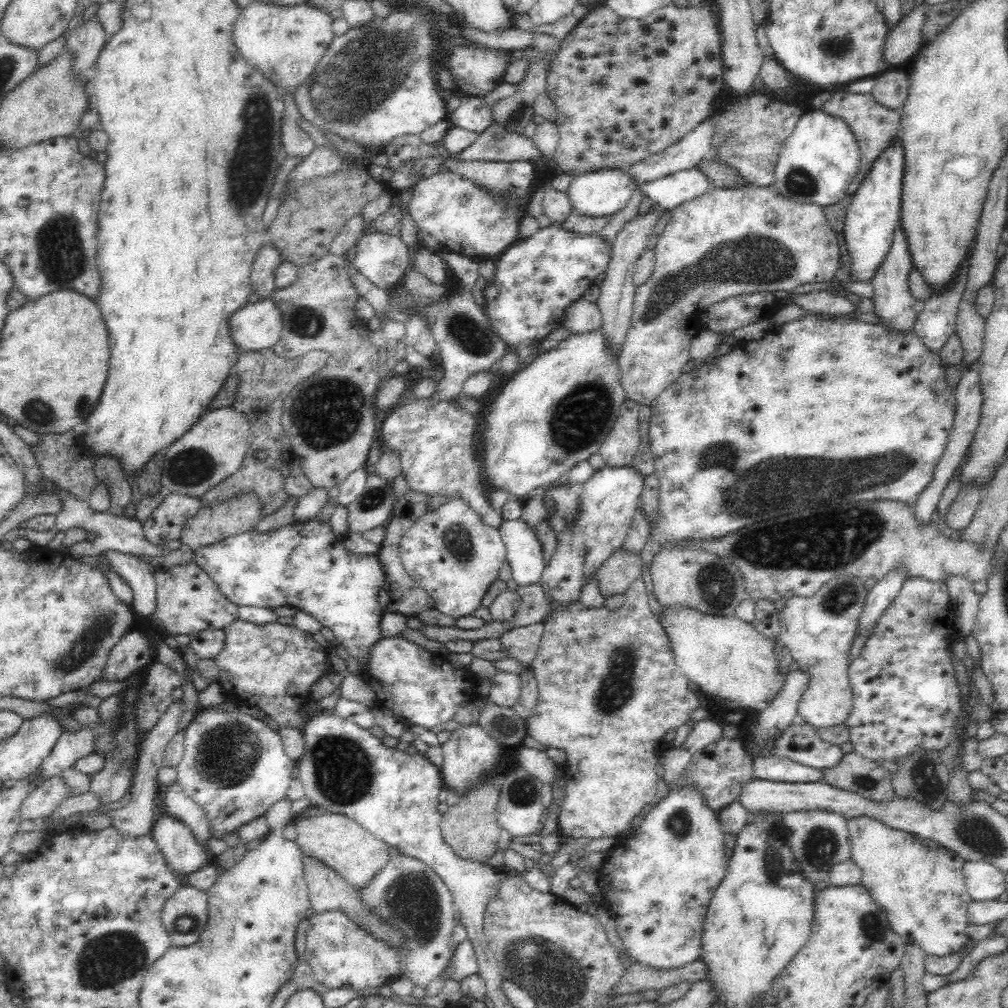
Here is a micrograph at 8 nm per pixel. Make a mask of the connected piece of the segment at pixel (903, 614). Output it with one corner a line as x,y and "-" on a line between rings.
923,578
905,580
892,604
873,626
856,660
848,667
853,710
845,725
850,728
849,740
859,756
878,765
897,763
910,759
919,751
940,753
957,742
956,733
965,706
960,696
951,647
957,638
952,597
946,582
928,582

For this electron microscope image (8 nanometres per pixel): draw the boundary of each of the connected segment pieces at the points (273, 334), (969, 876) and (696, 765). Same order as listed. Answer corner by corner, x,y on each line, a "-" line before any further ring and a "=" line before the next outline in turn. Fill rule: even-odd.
271,298
246,303
232,313
228,326
239,353
272,349
281,338
281,312
=
965,861
963,875
972,901
1004,899
1007,897
1005,872
986,861
=
722,736
716,743
702,748
693,755
690,767
684,770
684,774
680,776
676,786
679,787
686,783
698,783
702,793
704,793
706,805
718,812
736,801
744,784
754,779
754,760
754,755
740,740

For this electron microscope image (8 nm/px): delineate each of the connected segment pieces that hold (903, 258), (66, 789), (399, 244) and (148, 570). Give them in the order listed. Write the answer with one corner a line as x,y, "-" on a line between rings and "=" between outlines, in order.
899,221
896,223
896,230
894,230
892,246
890,246
890,250
888,250
886,256
883,258
884,262
880,262
880,266
876,268
876,272
874,272
874,276
872,276
872,280
870,281
874,289
872,296
875,306
874,313
883,320
882,325
890,329
900,330
901,332
913,330
916,315
920,309
920,302
914,298
908,286
909,274
916,268
912,255
910,255
910,250
906,232
902,227
902,222
=
54,776
28,793
20,806
20,815
23,820
45,819
52,815
62,802
74,795
64,777
=
370,232
359,240
353,266
360,275
364,276
364,279
368,279
370,285
380,290
390,291
400,280
404,270
408,268
410,259
407,253
410,258
410,250
406,248
400,237
=
104,552
114,570
118,572
133,590
132,610
140,616
153,613
155,603
156,569
149,563
144,563
138,556
130,556
121,552

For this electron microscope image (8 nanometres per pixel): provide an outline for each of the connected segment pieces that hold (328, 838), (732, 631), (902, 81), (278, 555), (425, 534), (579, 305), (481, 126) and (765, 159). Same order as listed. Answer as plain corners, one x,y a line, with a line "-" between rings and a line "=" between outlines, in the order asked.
323,810
311,818
297,817
293,824
298,835
295,843
301,848
303,856
319,860
357,890
368,886
372,878
390,862
389,846
348,816
=
664,608
662,625
668,631
672,641
674,660
678,670
690,678
689,683
706,699
730,701
738,704
739,709
758,711
762,704
772,703
784,689
788,672
778,666
774,643
764,633
760,633
752,623
742,621
732,616
708,616
689,608
=
897,67
875,76
872,96
890,110
902,110
908,100
909,90
910,77
=
312,518
312,520
304,520
304,522
293,520
293,522
290,522
290,524
284,526
284,528
278,528
278,530
270,532
262,532
262,534
256,534
253,530
250,530
250,532
244,532
244,534
238,534
238,536
230,536
230,538
218,542
218,544
199,547
198,550
194,552
193,558
195,559
196,564
200,565
204,569
204,572
207,572
208,576
218,585
220,592
222,592
228,600
231,600
238,606
260,606
270,608
272,606
282,606
285,604
295,607
296,609
310,612
312,616
316,617
316,620
318,620
321,627
326,626
332,629
335,640
346,648
350,656
354,656
354,658
360,660
362,664
361,670
363,670
365,667
365,654
368,652
368,647
371,647
376,640
383,637
379,631
379,622
382,613
384,612
379,609
380,605
378,604
376,594
382,586
385,585
385,588
387,588
387,584
385,584
385,574
383,573
377,553
367,556
348,555
346,549
344,549
343,543
345,535
334,535
332,531
330,531
328,524
316,522
318,522
318,520
315,520
315,518
=
452,498
416,520
410,530
402,536
399,553
402,564
412,580
434,599
434,608
455,619
466,616
481,606
482,596
498,578
500,567
507,560
506,547
502,542
499,527
484,523
461,498
=
580,297
566,306
563,325
571,334
586,334
592,329
601,328
603,316
596,302
=
465,95
459,106
448,113
452,126
458,126
470,132
481,133
491,124
491,112
483,97
=
752,93
750,98
742,100
734,98
722,110
712,114
716,125
713,150
718,149
719,160
738,170
750,184
757,187
770,186
774,182
776,163
784,140
792,134
797,120
805,110
800,103
782,102
763,93

